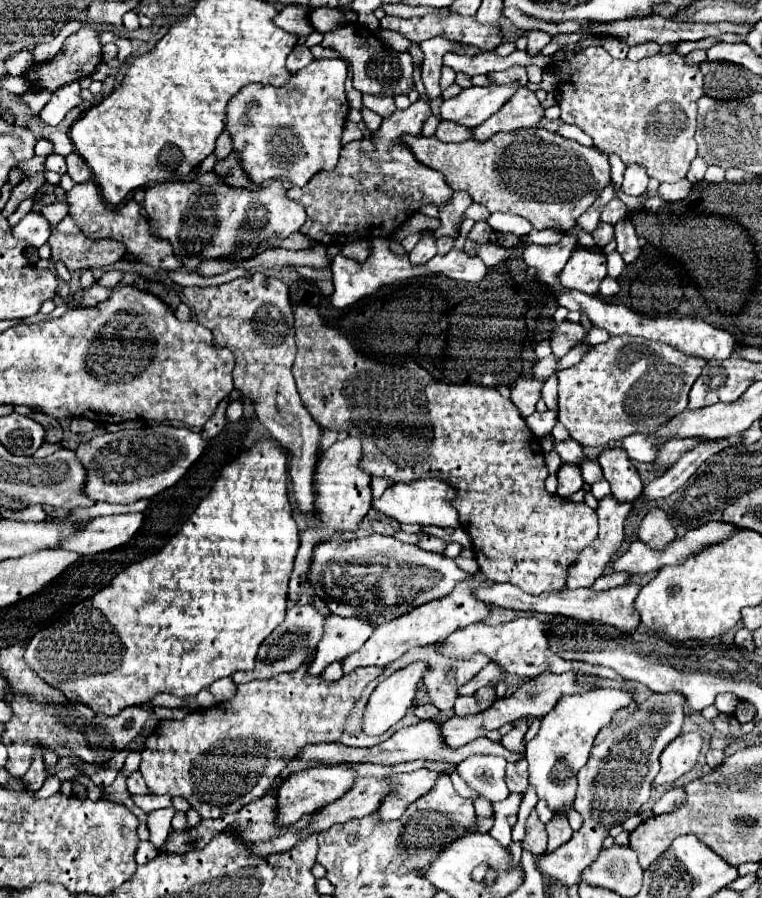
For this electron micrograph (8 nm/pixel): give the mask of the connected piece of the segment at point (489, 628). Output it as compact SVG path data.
M519 617L503 625L487 625L473 623L465 629L455 631L445 641L437 643L437 653L449 659L471 659L475 653L483 653L489 661L501 665L507 673L513 675L539 675L543 671L562 674L571 670L579 671L580 663L565 661L549 651L549 623L539 621L535 617Z

